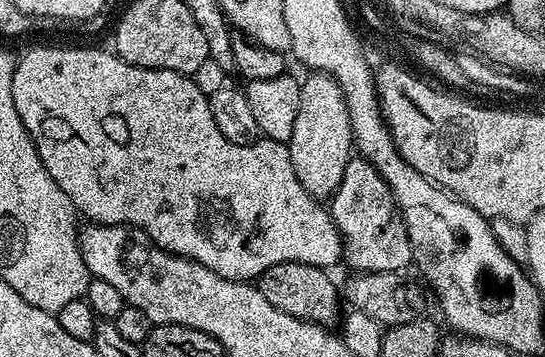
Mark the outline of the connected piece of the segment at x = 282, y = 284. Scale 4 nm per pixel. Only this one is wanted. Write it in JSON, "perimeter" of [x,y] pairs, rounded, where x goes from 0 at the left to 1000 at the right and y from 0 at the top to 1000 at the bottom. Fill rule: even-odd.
{"perimeter":[[[539,728],[490,751],[470,779],[468,798],[475,818],[483,818],[490,852],[505,852],[505,863],[527,874],[527,885],[541,885],[558,902],[576,902],[582,913],[611,919],[629,891],[629,832],[620,793],[611,793],[596,768],[602,765],[587,745]]]}

